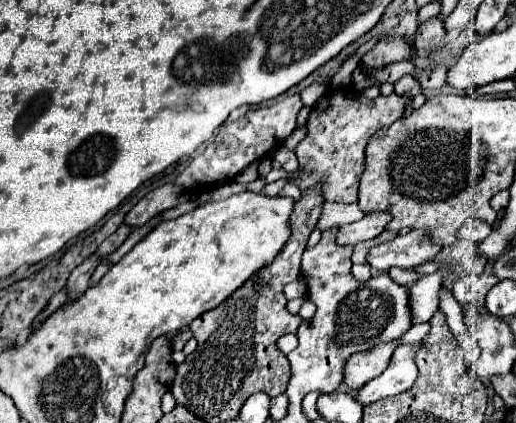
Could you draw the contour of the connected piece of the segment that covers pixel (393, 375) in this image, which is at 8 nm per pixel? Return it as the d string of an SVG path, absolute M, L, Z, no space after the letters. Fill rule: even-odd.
M399 345L389 361L389 367L373 377L369 383L365 383L353 397L357 399L357 403L361 405L369 405L373 401L385 399L385 397L393 397L399 395L407 389L413 387L415 377L417 377L417 367L415 367L415 351L417 345Z

